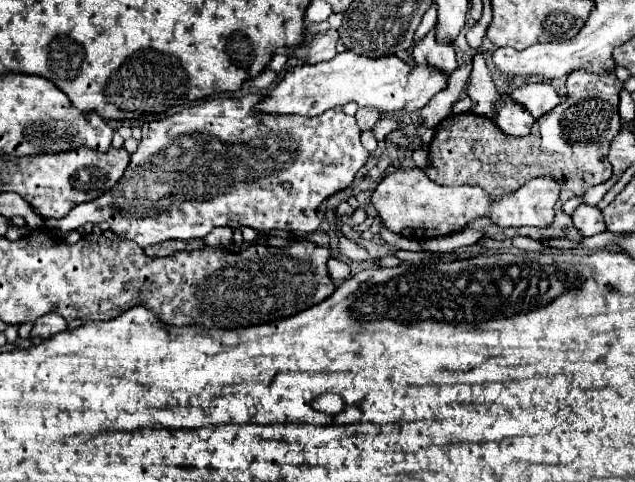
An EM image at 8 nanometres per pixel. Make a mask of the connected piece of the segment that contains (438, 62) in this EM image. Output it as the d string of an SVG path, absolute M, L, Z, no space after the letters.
M433 31L427 33L427 35L413 47L413 59L417 61L417 65L435 67L435 69L443 71L445 75L449 75L451 71L457 69L453 45L439 45L439 43L433 39Z

